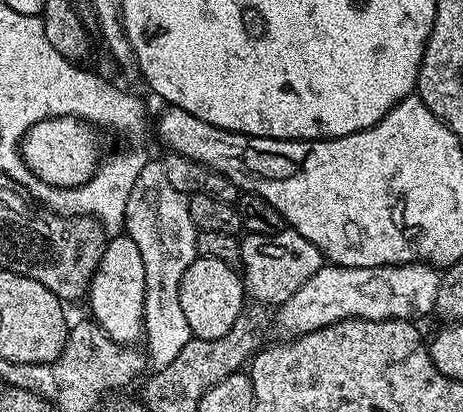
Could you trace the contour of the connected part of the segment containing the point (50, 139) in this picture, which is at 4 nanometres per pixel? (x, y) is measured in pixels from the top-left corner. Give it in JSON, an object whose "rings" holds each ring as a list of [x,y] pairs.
{"rings":[[[53,117],[32,125],[21,140],[21,157],[25,165],[43,183],[60,189],[74,189],[93,178],[99,156],[93,150],[93,133],[86,122],[77,117]]]}

